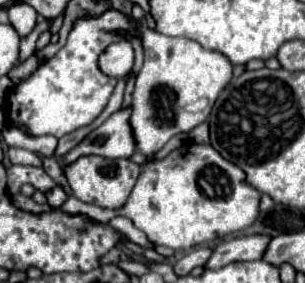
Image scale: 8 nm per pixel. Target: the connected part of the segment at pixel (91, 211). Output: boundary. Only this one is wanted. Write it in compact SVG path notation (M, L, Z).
M186 142L164 160L148 162L142 168L138 182L122 208L105 209L69 196L59 209L70 214L84 214L102 223L119 215L126 216L150 242L174 250L188 250L252 226L260 212L258 204L260 192L246 182L246 174L236 164L224 160L210 144Z

